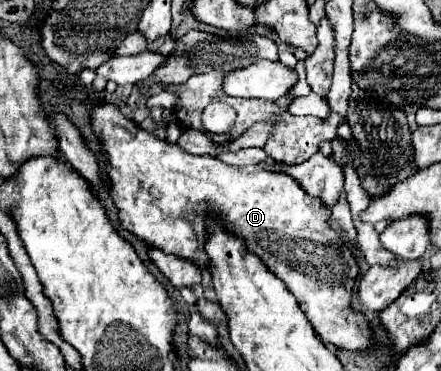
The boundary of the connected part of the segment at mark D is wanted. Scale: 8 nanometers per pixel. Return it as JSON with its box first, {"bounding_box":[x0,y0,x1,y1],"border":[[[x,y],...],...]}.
{"bounding_box":[90,103,374,351],"border":[[[96,103],[90,113],[90,123],[94,129],[94,137],[102,143],[106,155],[104,171],[110,181],[110,195],[114,207],[118,209],[118,221],[122,229],[130,231],[152,247],[190,259],[198,267],[206,267],[208,257],[204,253],[204,221],[208,213],[214,213],[228,229],[232,229],[236,235],[242,235],[248,249],[258,255],[278,279],[286,283],[290,293],[298,299],[300,309],[308,317],[316,335],[326,345],[336,345],[338,349],[348,351],[368,351],[374,345],[370,323],[350,305],[352,287],[360,271],[358,261],[352,255],[352,249],[348,247],[344,235],[332,229],[330,211],[322,207],[320,199],[312,199],[312,195],[306,195],[296,179],[286,173],[272,173],[256,165],[232,167],[214,157],[190,155],[178,145],[162,141],[152,133],[140,129],[112,103]]]}

